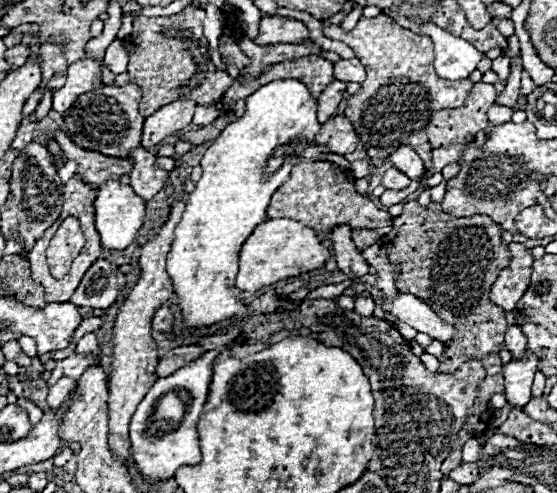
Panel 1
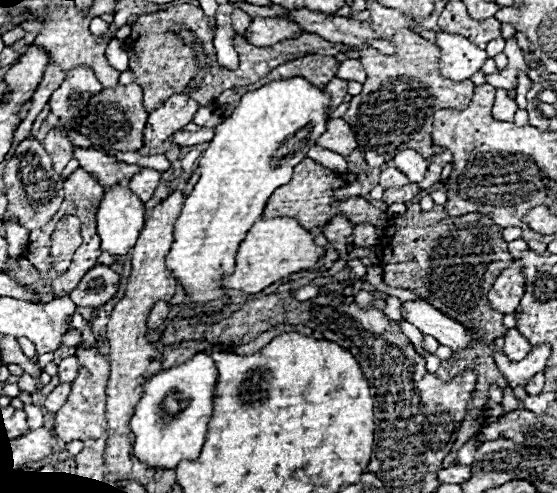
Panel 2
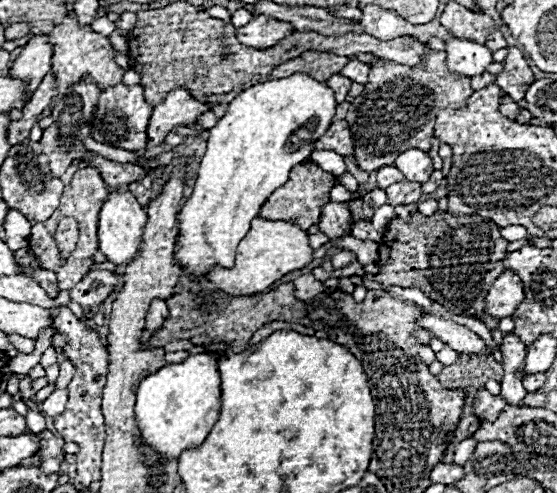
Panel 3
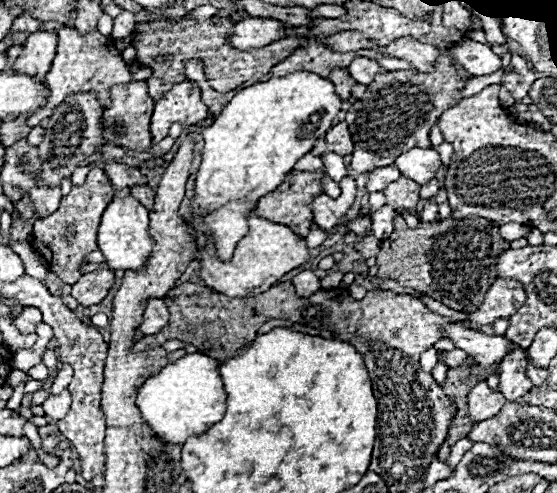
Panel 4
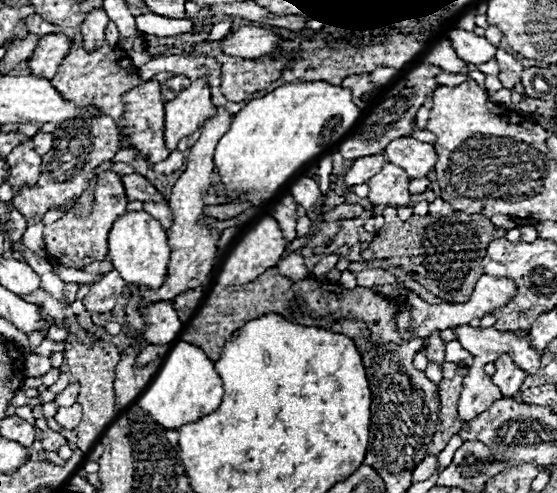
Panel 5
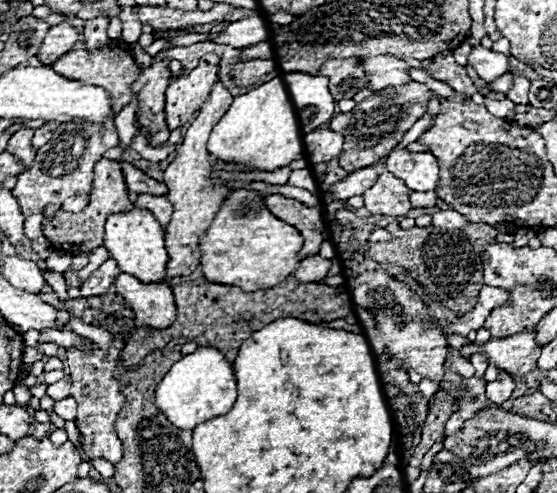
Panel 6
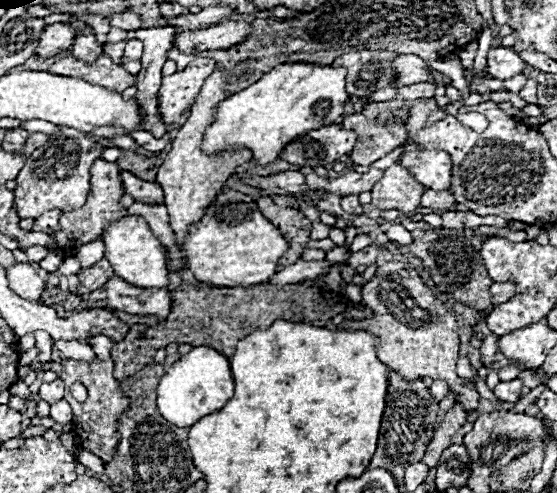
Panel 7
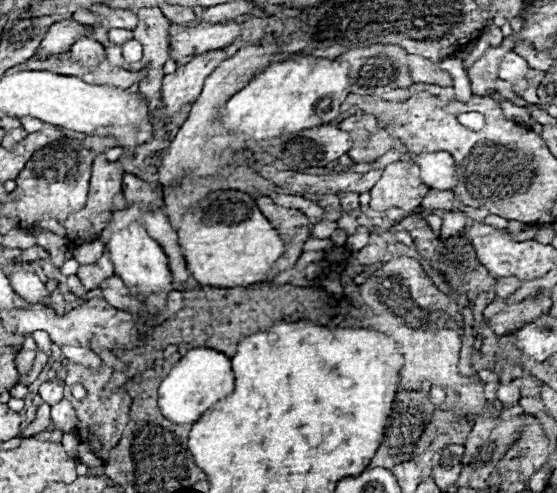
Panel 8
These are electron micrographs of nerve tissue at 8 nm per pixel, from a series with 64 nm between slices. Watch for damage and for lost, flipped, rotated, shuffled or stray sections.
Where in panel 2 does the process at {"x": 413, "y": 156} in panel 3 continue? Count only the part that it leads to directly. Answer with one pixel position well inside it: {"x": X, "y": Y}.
{"x": 409, "y": 161}

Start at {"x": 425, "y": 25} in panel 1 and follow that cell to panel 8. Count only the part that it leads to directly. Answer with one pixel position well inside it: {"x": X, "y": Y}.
{"x": 513, "y": 68}

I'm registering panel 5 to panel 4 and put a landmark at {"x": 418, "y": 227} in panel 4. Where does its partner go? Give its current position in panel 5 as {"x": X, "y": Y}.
{"x": 409, "y": 219}

